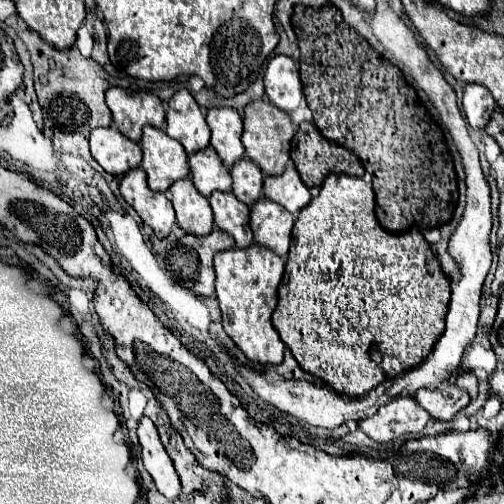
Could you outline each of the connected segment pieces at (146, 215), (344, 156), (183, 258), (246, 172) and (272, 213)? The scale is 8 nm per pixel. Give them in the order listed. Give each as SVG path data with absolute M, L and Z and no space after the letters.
M141 167L127 171L119 189L123 199L139 213L143 223L149 225L159 239L169 235L175 225L173 205L169 205L169 199L163 193L155 193L147 187L147 173Z
M313 123L299 125L299 131L295 133L295 143L291 145L291 159L307 187L319 187L329 173L345 173L345 175L357 175L357 177L361 177L365 173L363 163L359 161L359 157L355 153L325 139Z
M213 229L209 235L205 237L193 237L193 235L185 235L183 239L179 239L177 243L169 245L167 257L165 257L165 265L167 271L171 273L171 277L185 289L191 289L195 295L203 295L203 297L211 297L215 295L215 271L213 271L213 257L219 251L227 251L233 249L235 241L233 237L229 237L225 231L221 229Z
M243 157L233 165L231 177L233 177L235 197L251 207L263 193L263 173L261 173L261 169L251 159Z
M261 197L251 207L251 229L259 245L275 251L283 259L287 257L293 229L293 217L287 209L267 197Z

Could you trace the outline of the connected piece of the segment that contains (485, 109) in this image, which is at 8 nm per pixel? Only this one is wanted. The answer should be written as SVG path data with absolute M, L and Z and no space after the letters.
M467 85L463 95L463 109L469 125L477 131L483 131L491 121L491 115L495 111L495 101L485 87Z

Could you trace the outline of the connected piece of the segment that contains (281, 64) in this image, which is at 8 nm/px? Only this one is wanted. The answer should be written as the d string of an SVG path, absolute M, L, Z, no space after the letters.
M275 55L265 71L265 93L269 101L285 113L291 113L303 101L299 65L287 55Z

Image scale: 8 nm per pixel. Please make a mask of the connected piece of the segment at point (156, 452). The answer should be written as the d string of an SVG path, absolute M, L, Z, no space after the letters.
M143 417L139 421L137 437L139 437L139 443L141 443L143 465L149 471L149 475L153 477L159 493L165 495L171 501L177 499L177 495L181 491L179 477L177 477L175 467L173 467L165 447L161 445L157 429L155 429L155 425L153 425L153 421L149 417Z

